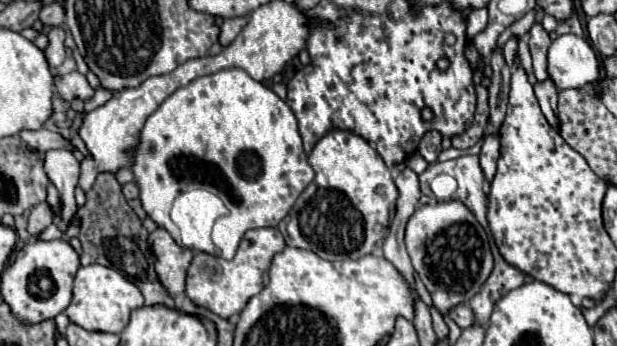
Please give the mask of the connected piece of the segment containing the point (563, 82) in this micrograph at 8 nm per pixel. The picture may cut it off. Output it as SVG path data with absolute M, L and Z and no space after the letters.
M564 34L548 50L548 76L558 90L582 88L600 78L600 60L584 38Z

